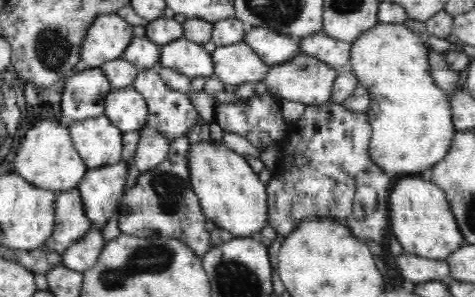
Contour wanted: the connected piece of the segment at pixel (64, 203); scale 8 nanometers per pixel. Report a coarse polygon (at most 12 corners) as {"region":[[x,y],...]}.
{"region":[[76,188],[56,193],[55,229],[39,249],[62,254],[92,228]]}

